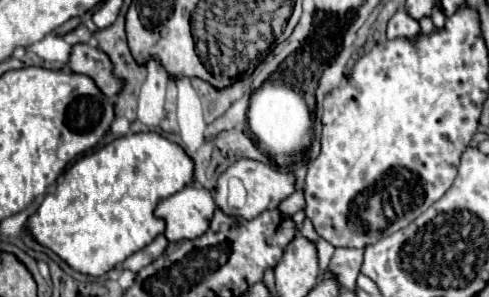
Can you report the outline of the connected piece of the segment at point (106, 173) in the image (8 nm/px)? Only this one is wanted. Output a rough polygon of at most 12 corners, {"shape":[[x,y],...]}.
{"shape":[[155,132],[79,158],[27,218],[103,276],[163,232],[193,160]]}

